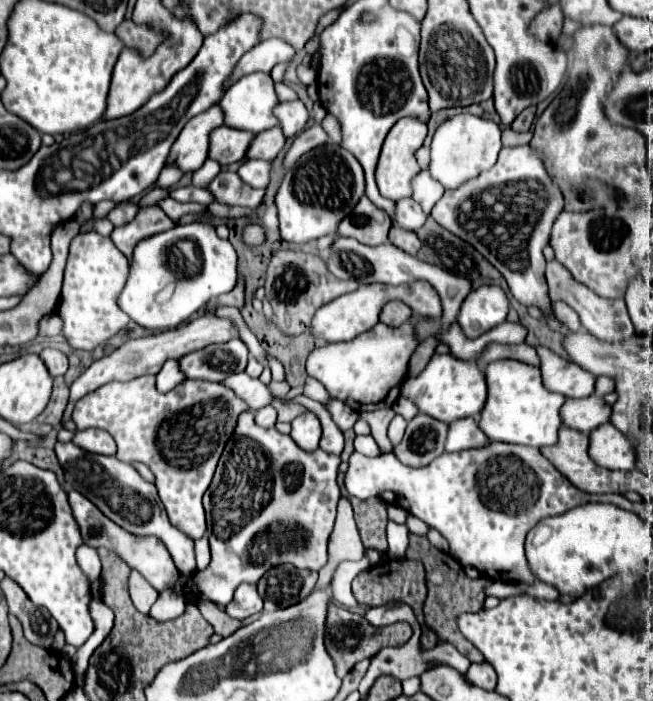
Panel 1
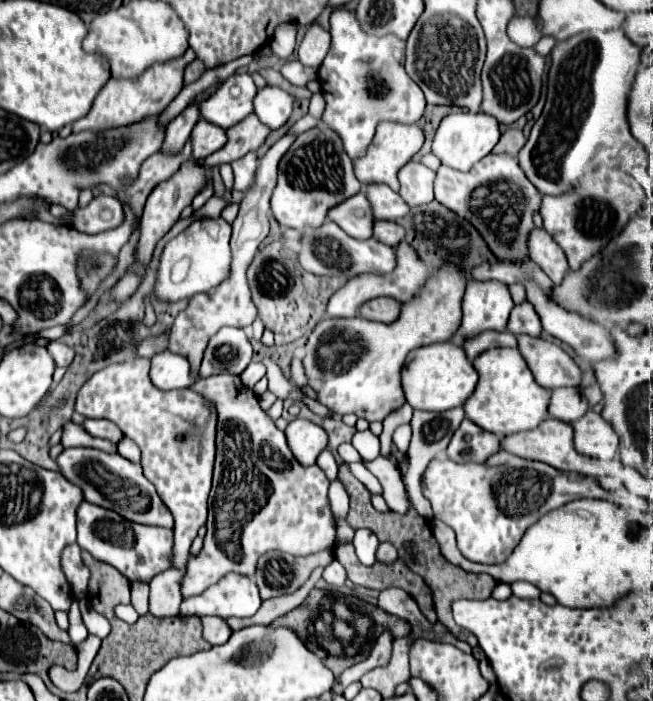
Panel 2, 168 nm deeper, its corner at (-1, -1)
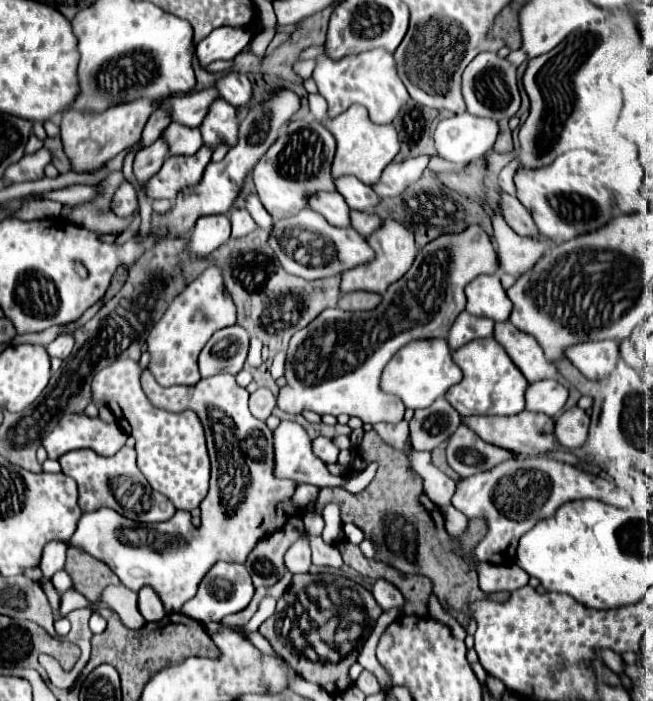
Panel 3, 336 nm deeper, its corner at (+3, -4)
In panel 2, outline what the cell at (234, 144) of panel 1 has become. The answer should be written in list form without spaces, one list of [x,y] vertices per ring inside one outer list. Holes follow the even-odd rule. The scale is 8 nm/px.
[[[200,120],[194,126],[192,140],[194,140],[194,158],[196,160],[214,154],[216,150],[224,148],[224,144],[228,142],[226,140],[226,130],[210,124],[208,120]]]

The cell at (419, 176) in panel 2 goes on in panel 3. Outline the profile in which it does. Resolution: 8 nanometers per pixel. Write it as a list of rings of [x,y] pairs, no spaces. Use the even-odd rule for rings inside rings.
[[[418,155],[402,163],[390,163],[386,171],[382,171],[380,181],[372,185],[372,189],[378,197],[402,195],[402,191],[406,191],[410,183],[416,183],[416,179],[420,179],[424,167],[428,165],[428,159],[428,155]]]

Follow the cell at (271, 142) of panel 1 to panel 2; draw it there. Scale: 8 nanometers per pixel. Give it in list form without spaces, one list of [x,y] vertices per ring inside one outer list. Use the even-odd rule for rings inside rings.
[[[248,116],[246,120],[242,120],[242,124],[226,130],[226,134],[228,134],[226,148],[222,148],[222,152],[214,152],[214,156],[208,156],[206,160],[202,160],[200,166],[214,168],[220,164],[230,164],[230,162],[246,156],[248,152],[258,152],[270,132],[272,130],[266,124],[262,124],[258,120],[258,116]]]

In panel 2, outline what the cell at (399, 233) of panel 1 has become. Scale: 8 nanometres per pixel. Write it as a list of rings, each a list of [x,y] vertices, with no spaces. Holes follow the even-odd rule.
[[[376,220],[374,238],[388,244],[388,246],[398,246],[406,238],[406,230],[396,222],[378,222]]]

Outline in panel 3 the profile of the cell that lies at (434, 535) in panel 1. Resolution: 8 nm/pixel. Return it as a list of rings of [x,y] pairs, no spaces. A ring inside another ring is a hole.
[[[440,397],[436,403],[424,409],[416,409],[410,421],[412,447],[418,451],[432,451],[444,439],[448,439],[460,425],[460,415],[454,407]]]

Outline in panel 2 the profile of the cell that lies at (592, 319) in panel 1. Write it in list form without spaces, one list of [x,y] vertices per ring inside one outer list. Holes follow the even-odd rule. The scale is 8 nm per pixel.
[[[534,230],[530,234],[530,258],[542,268],[542,272],[554,282],[554,284],[562,284],[568,264],[566,264],[566,256],[562,252],[562,248],[558,248],[558,244],[554,244],[554,240],[550,240],[550,234],[546,230]]]

